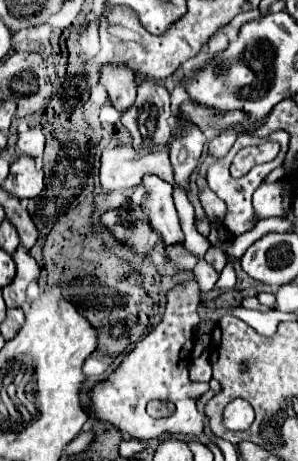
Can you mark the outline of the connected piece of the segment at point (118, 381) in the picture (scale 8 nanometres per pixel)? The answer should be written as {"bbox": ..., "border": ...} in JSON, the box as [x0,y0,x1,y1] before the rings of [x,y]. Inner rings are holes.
{"bbox":[92,279,208,441],"border":[[[196,279],[188,281],[182,287],[176,287],[168,293],[166,313],[152,329],[150,335],[140,339],[136,347],[126,355],[122,365],[104,381],[98,383],[92,391],[94,415],[102,421],[116,425],[124,435],[134,439],[150,441],[162,433],[180,433],[186,437],[200,437],[204,431],[204,415],[196,409],[196,395],[208,391],[208,383],[192,383],[188,379],[188,365],[192,361],[194,347],[194,329],[200,323],[198,317],[200,291]],[[152,399],[166,399],[176,405],[174,413],[168,419],[152,419],[146,413],[146,403]]]}

